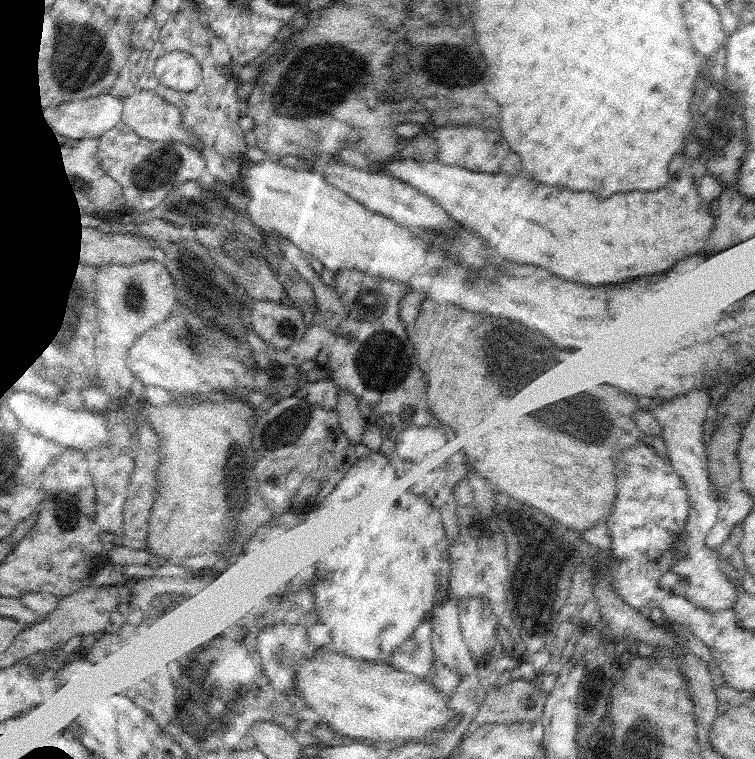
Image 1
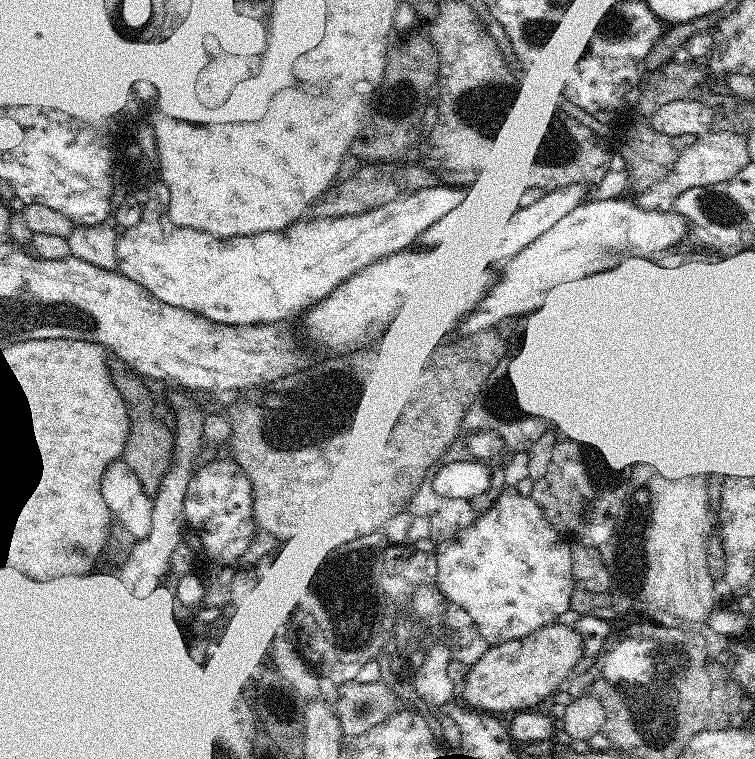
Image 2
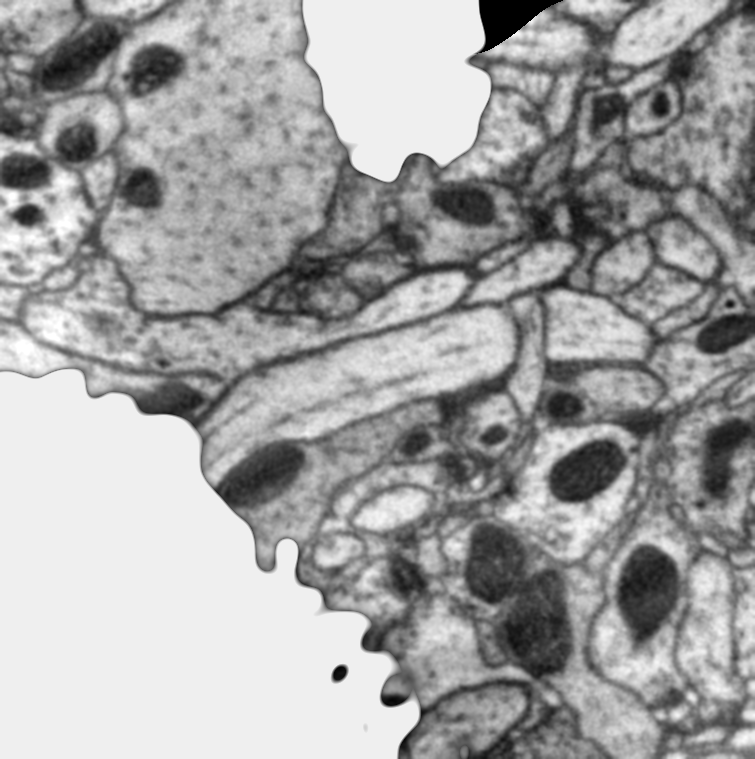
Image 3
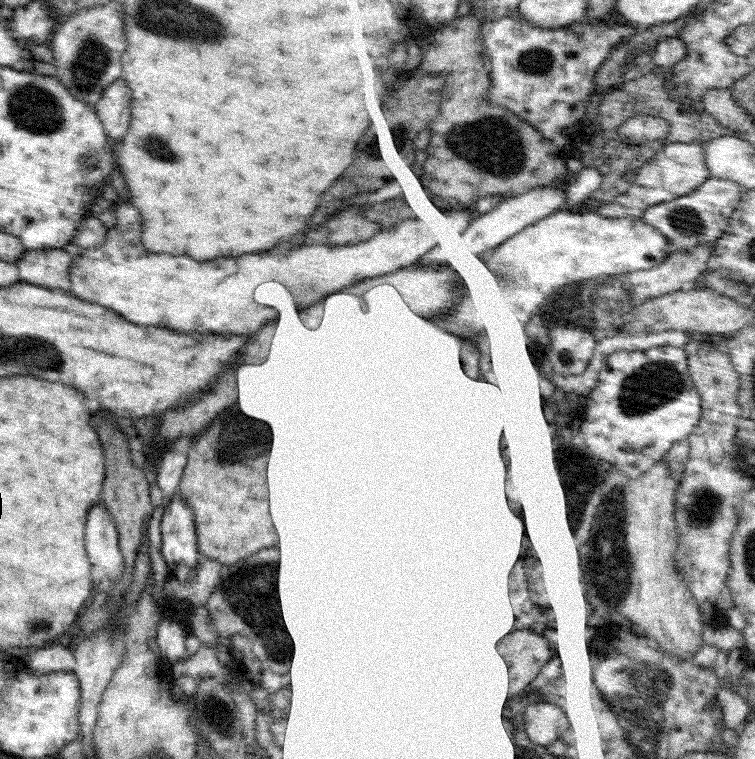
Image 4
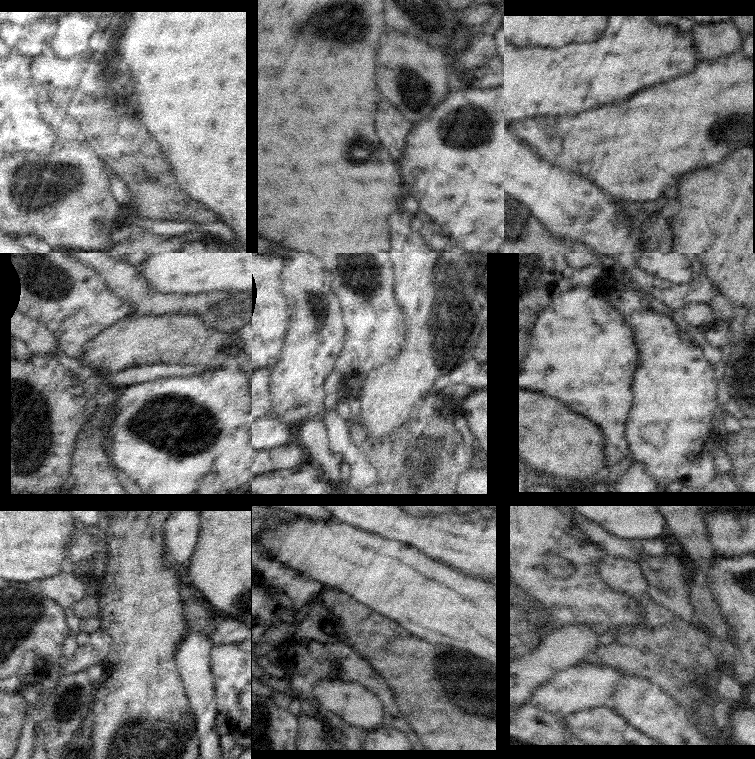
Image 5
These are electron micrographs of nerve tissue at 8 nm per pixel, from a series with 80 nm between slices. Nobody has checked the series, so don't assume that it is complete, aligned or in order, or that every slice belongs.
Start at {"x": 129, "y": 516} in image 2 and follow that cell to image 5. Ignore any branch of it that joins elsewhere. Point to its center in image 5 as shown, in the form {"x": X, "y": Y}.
{"x": 182, "y": 528}

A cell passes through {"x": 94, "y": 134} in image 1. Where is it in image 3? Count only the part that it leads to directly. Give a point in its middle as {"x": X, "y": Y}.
{"x": 674, "y": 244}

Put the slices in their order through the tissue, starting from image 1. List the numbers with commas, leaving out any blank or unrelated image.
1, 2, 4, 5, 3

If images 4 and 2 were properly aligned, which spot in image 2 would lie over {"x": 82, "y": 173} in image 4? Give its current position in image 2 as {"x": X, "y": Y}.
{"x": 119, "y": 145}

